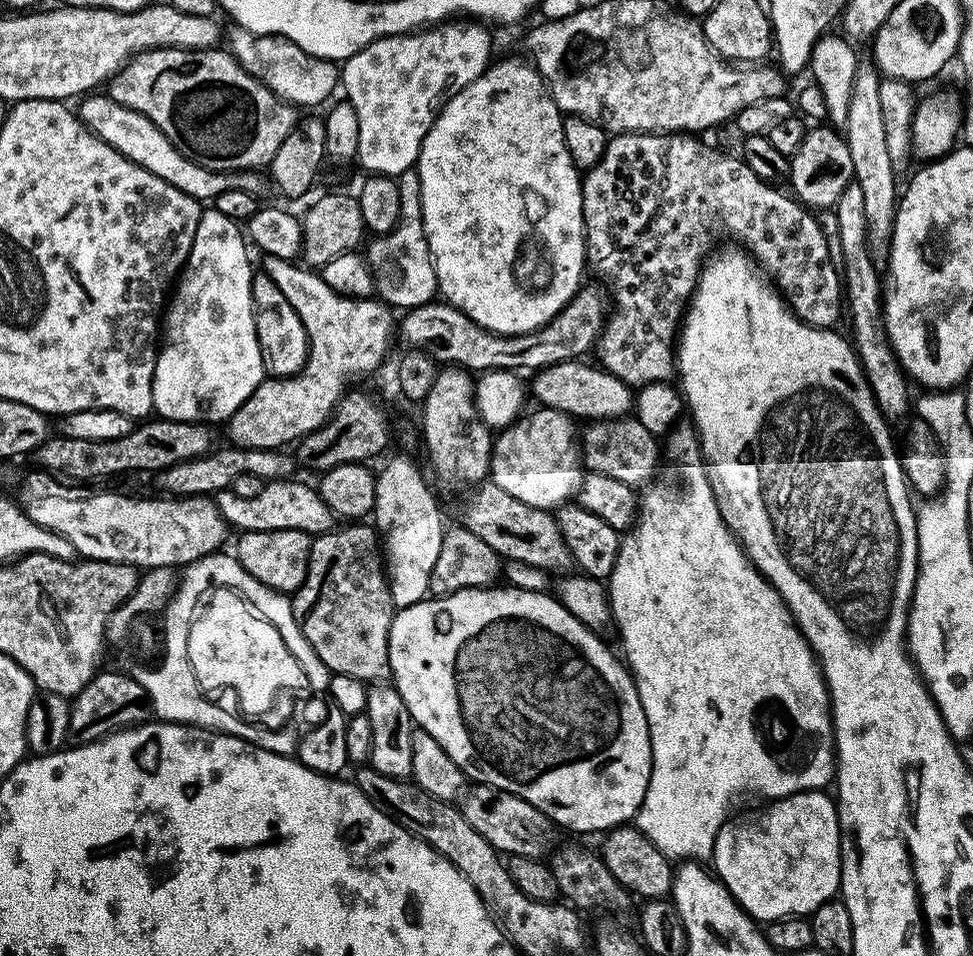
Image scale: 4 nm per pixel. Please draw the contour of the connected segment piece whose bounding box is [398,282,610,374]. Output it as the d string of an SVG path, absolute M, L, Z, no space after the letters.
M585 283L577 292L576 297L567 304L553 320L546 322L533 332L526 334L514 334L513 336L503 336L497 332L486 330L474 322L474 318L467 316L462 310L458 310L447 302L433 302L423 304L417 308L409 308L403 313L404 321L399 321L398 336L408 343L407 347L412 350L427 352L433 360L444 366L459 366L469 373L481 374L492 371L508 371L517 374L524 374L527 368L539 370L549 368L555 364L561 364L567 360L579 360L587 357L593 351L594 345L599 341L600 332L604 329L604 322L610 315L610 292L607 287L599 283Z

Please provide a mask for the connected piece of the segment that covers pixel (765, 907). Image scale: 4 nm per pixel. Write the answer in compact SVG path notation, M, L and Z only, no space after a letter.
M817 790L795 792L765 804L768 805L757 812L744 812L724 821L712 847L711 867L753 920L767 922L787 916L811 917L818 906L840 891L840 823L836 801L827 791Z

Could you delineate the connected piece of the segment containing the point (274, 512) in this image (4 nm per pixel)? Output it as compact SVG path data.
M297 478L269 480L254 498L241 498L232 491L217 492L214 499L226 524L240 532L269 532L270 530L298 530L309 534L331 532L334 517L330 506L322 502L319 491Z

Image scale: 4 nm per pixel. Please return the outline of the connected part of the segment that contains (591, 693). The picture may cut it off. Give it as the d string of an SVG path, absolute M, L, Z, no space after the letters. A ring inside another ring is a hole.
M493 586L490 588L471 588L458 590L449 596L425 598L418 603L399 609L392 617L390 626L390 680L402 694L402 702L412 715L416 728L426 730L430 738L438 741L438 746L450 754L450 758L462 769L469 781L489 784L506 790L510 794L522 797L538 810L548 815L553 825L569 828L572 832L600 832L627 825L640 808L646 794L646 786L652 773L652 747L646 714L638 698L636 682L625 661L616 656L603 644L601 637L592 632L581 620L574 618L570 610L560 605L555 595L545 592L531 592L511 586Z

